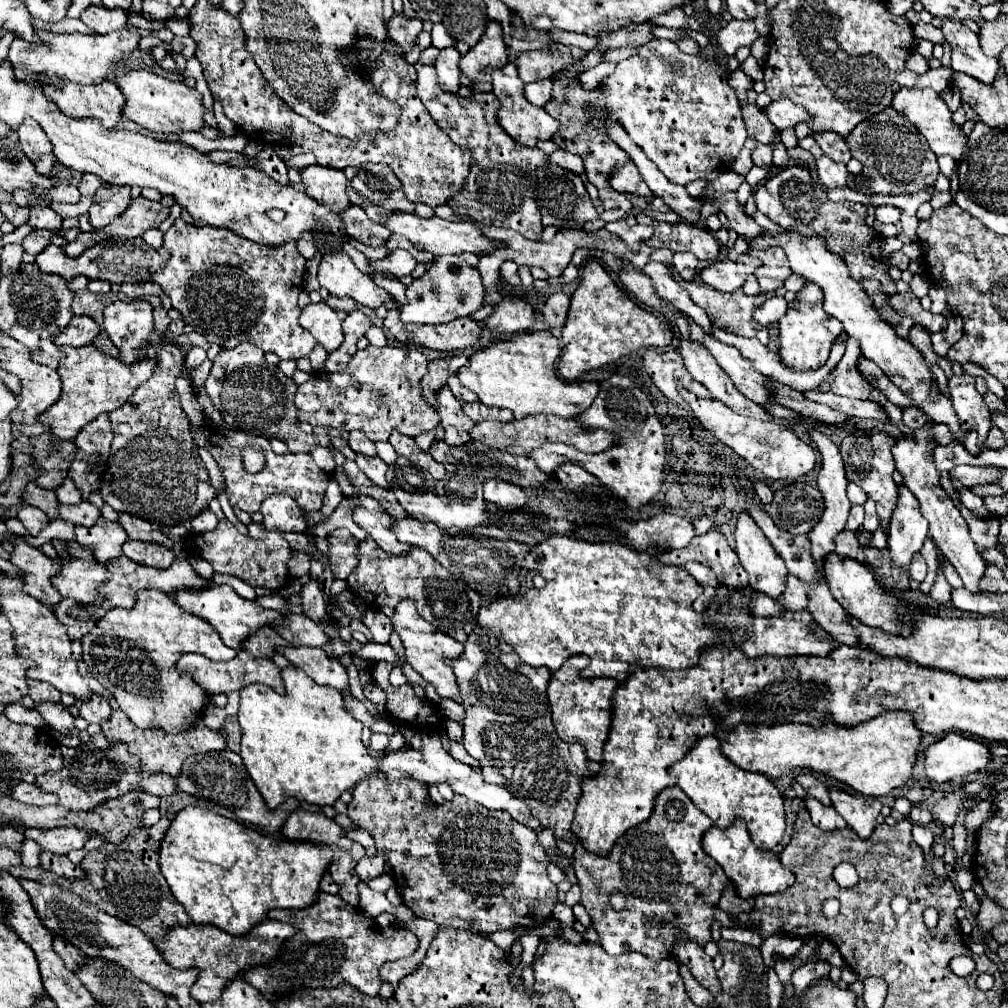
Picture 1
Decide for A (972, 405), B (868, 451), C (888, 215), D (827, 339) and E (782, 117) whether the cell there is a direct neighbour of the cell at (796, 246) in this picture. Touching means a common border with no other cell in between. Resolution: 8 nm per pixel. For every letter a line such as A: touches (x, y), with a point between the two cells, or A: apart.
A: touches (962, 425)
B: apart
C: apart
D: touches (823, 304)
E: apart

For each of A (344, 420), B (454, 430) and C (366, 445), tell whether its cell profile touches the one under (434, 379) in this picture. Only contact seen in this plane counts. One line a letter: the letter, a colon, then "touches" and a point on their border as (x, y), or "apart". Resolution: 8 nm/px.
A: touches (421, 388)
B: touches (438, 392)
C: apart

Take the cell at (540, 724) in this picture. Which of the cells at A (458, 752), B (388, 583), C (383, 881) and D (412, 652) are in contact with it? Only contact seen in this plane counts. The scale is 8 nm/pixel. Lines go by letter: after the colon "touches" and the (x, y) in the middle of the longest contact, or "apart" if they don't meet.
A: touches (471, 755)
B: touches (469, 634)
C: apart
D: touches (453, 672)

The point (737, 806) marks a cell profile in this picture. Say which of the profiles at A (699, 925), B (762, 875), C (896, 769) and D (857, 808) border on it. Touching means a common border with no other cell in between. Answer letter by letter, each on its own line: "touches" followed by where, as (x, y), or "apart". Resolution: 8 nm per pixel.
A: touches (695, 805)
B: touches (747, 831)
C: touches (739, 766)
D: apart

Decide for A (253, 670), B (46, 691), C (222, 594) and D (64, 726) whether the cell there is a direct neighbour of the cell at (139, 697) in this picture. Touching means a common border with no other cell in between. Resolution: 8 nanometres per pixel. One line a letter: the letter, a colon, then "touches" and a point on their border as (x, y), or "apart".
A: touches (205, 656)
B: apart
C: touches (202, 619)
D: apart

